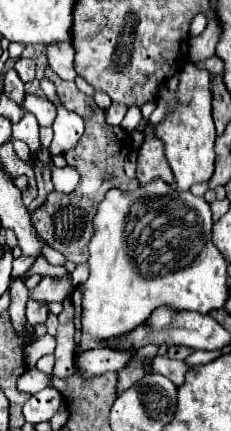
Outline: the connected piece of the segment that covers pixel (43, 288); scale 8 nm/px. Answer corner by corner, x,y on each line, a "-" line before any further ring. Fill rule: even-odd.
42,277
42,281
30,291
30,297
44,303
62,303
72,291
68,277

